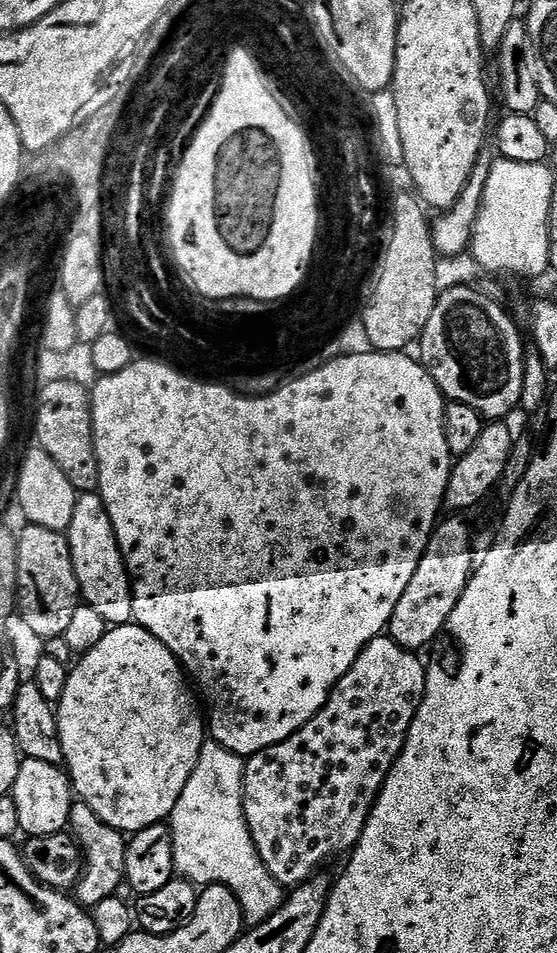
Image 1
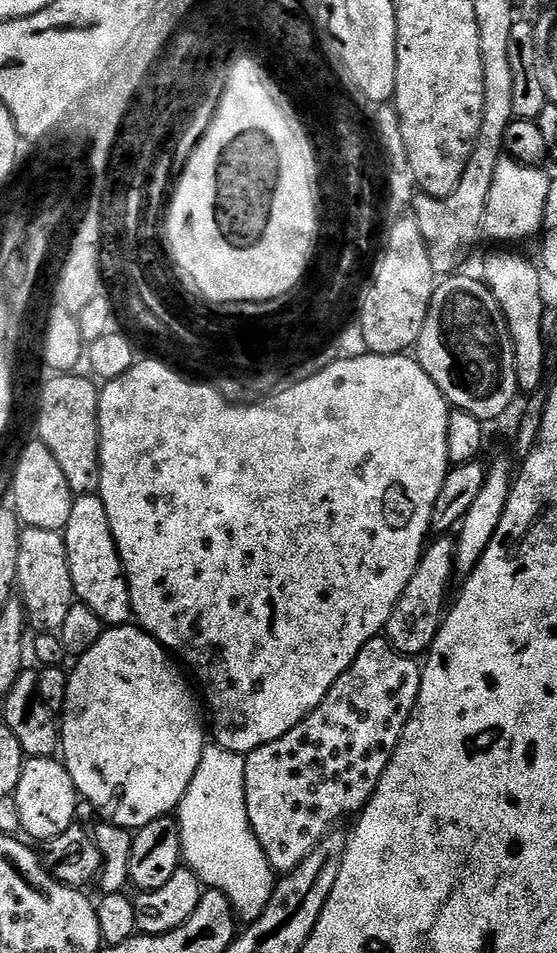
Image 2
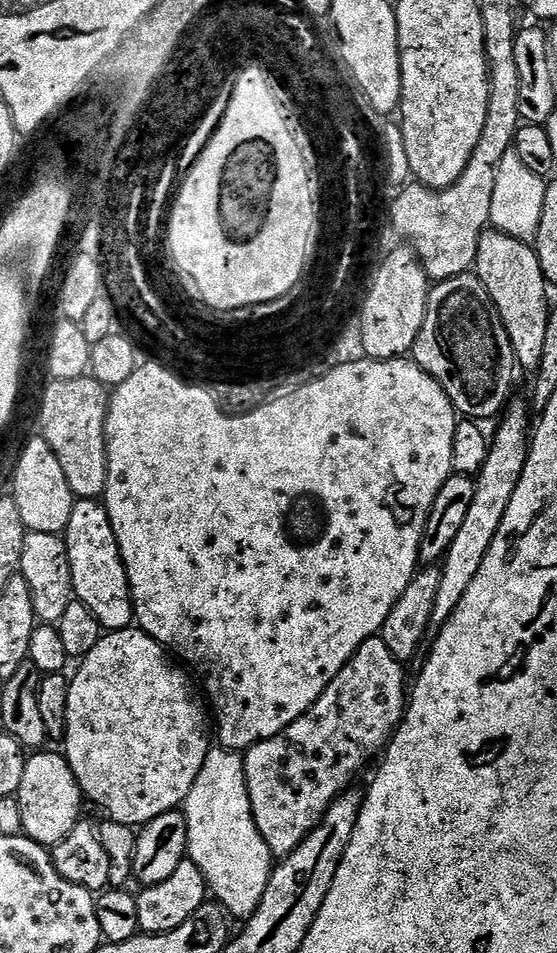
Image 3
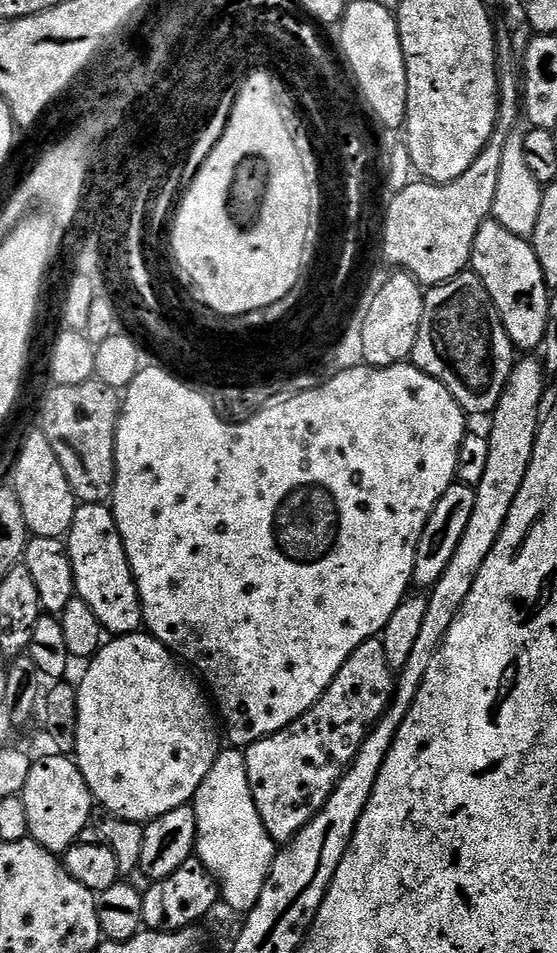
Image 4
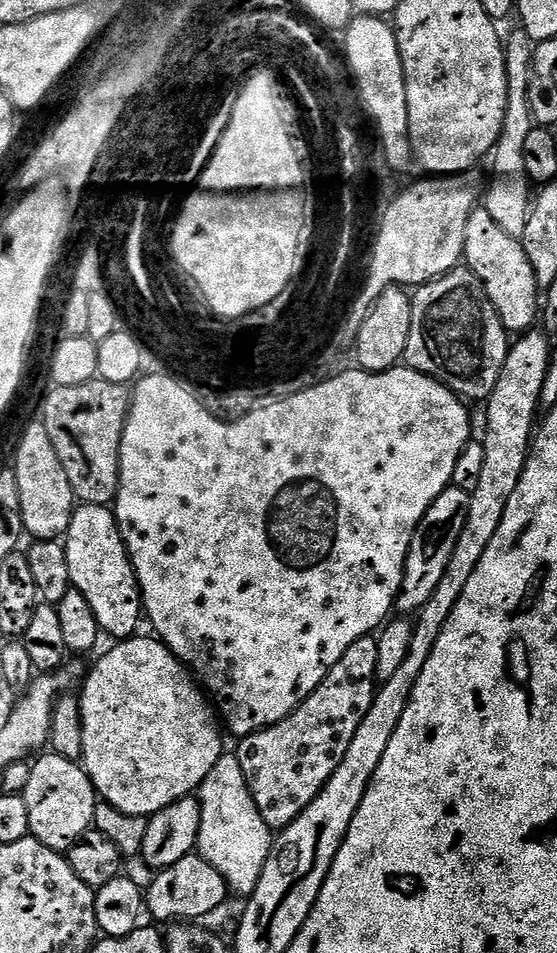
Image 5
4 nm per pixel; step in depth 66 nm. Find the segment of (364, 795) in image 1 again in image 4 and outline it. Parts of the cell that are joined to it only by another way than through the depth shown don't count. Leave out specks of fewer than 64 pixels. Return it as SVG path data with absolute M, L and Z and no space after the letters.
M379 638L362 642L350 658L334 674L334 682L321 694L318 702L310 710L306 710L290 726L278 730L274 734L255 740L243 749L246 758L246 778L250 778L250 794L254 794L254 806L258 806L258 814L262 818L262 826L270 834L277 845L283 846L293 840L305 826L322 810L322 806L330 798L334 786L342 778L342 774L352 765L358 754L360 744L371 728L376 725L381 714L388 708L394 687L394 669L386 662L386 650L382 650Z

